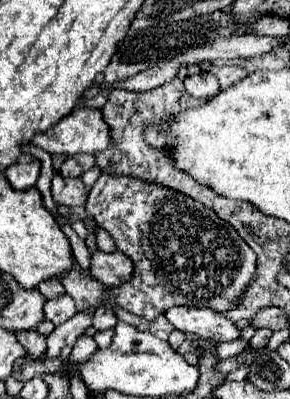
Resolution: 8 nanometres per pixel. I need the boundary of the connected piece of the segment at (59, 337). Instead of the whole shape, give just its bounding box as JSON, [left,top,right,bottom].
[43,310,91,360]

